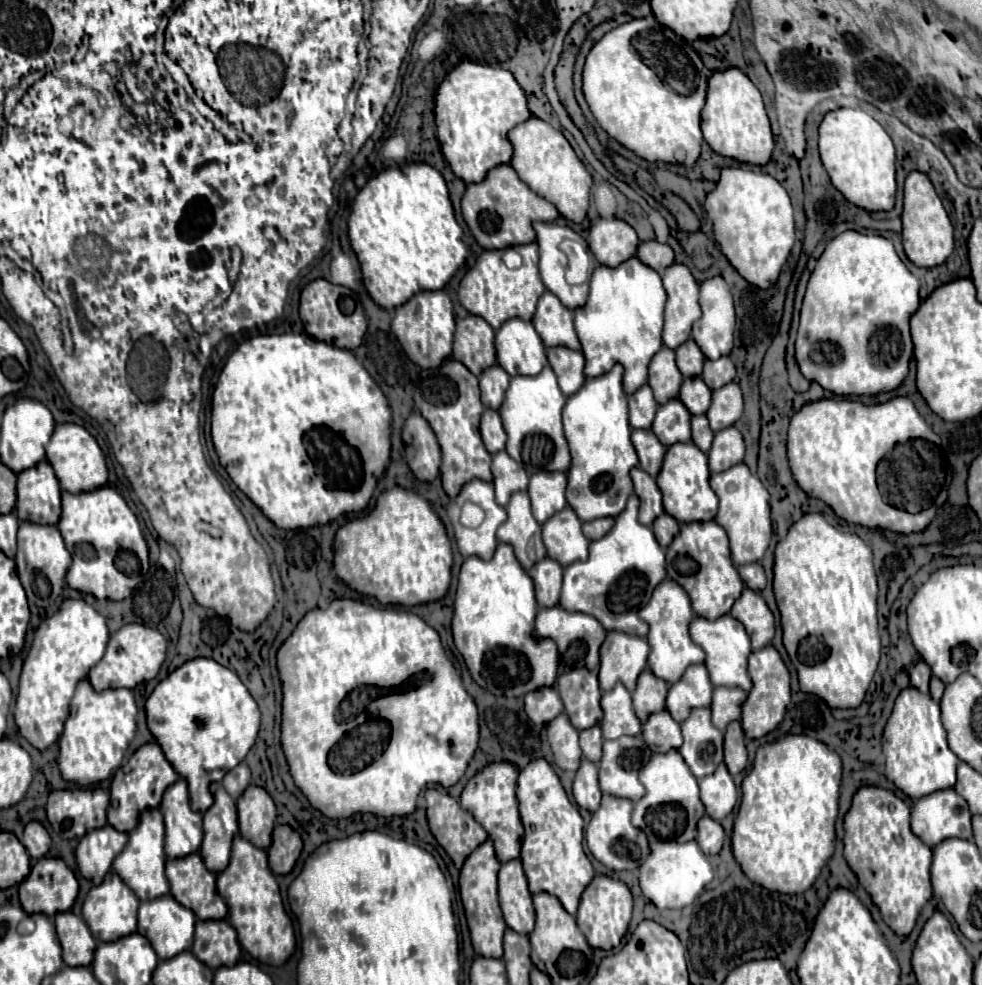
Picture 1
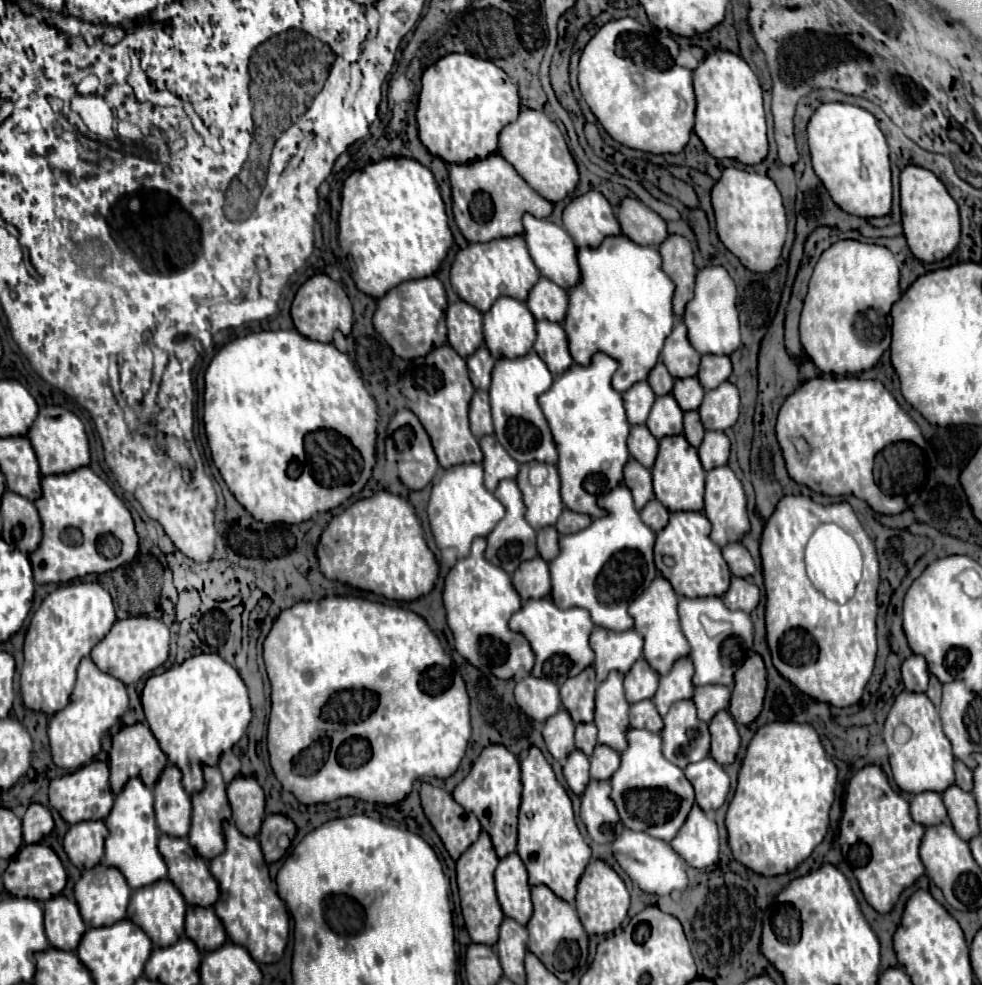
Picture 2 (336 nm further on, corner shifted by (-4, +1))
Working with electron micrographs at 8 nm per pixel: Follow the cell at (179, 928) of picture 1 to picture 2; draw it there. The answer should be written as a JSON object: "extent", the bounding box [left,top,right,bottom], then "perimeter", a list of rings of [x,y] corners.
{"extent":[127,879,187,947],"perimeter":[[[161,879],[153,885],[133,891],[131,903],[127,909],[127,919],[131,919],[135,925],[143,927],[143,931],[149,935],[149,939],[153,941],[155,947],[169,947],[171,943],[177,943],[185,933],[183,931],[185,911],[187,911],[187,903],[185,903],[181,891],[169,879]]]}

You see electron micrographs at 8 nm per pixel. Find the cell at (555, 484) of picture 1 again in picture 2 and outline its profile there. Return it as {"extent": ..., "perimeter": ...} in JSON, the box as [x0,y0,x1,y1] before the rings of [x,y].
{"extent":[517,465,563,529],"perimeter":[[[521,465],[519,475],[517,475],[517,485],[523,493],[523,501],[527,505],[527,521],[531,523],[531,527],[535,529],[543,529],[549,525],[555,525],[563,507],[561,501],[561,479],[559,479],[559,471],[555,465],[547,465],[549,467],[549,477],[541,487],[533,487],[527,481],[527,473],[529,473],[529,465]]]}

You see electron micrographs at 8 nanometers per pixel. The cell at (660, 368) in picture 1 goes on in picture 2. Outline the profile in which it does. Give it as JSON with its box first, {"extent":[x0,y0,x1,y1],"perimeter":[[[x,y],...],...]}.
{"extent":[649,361,675,397],"perimeter":[[[659,361],[659,363],[653,367],[651,375],[649,375],[649,385],[651,385],[653,393],[655,393],[657,397],[667,395],[667,393],[671,393],[673,383],[675,383],[675,379],[673,379],[673,377],[671,377],[671,373],[667,371],[665,363],[663,363],[663,361]]]}

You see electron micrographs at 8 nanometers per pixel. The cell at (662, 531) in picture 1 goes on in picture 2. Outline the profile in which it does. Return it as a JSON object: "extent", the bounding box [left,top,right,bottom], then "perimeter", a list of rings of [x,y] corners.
{"extent":[641,499,669,533],"perimeter":[[[651,499],[641,511],[641,519],[643,523],[647,523],[647,527],[659,533],[669,523],[669,511],[657,499]]]}

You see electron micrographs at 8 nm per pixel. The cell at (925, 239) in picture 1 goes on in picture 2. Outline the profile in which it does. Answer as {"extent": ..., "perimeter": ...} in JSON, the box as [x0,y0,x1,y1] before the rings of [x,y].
{"extent":[901,165,961,263],"perimeter":[[[907,165],[901,171],[901,213],[907,245],[917,259],[927,263],[941,261],[949,257],[953,249],[959,245],[961,225],[957,203],[931,171],[917,165]]]}

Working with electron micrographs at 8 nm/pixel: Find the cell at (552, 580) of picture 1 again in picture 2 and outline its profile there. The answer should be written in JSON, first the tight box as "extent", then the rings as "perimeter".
{"extent":[513,557,551,601],"perimeter":[[[535,557],[527,563],[521,563],[519,569],[513,573],[513,587],[523,601],[547,597],[551,593],[551,573],[547,561]]]}

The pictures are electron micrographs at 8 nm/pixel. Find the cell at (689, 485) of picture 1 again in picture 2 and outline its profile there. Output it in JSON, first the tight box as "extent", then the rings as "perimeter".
{"extent":[651,435,707,511],"perimeter":[[[683,435],[659,441],[659,455],[651,473],[655,497],[669,511],[703,511],[703,483],[707,471],[703,471],[703,465],[699,463],[697,449],[691,447]]]}

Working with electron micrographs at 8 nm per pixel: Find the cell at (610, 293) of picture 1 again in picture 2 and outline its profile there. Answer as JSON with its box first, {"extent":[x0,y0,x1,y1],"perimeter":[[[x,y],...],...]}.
{"extent":[563,235,675,393],"perimeter":[[[625,235],[607,237],[597,249],[581,249],[577,259],[581,267],[581,281],[573,289],[569,289],[569,309],[563,321],[563,327],[569,337],[571,357],[575,363],[587,365],[591,363],[591,355],[595,355],[595,351],[603,351],[605,355],[619,361],[619,369],[613,375],[613,387],[623,393],[631,385],[645,381],[659,359],[663,341],[671,333],[675,321],[671,309],[675,285],[663,271],[661,255],[655,247],[635,245]]]}

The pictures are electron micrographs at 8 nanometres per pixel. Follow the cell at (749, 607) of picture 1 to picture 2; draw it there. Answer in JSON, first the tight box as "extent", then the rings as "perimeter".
{"extent":[723,577,761,613],"perimeter":[[[739,577],[731,579],[729,591],[723,595],[723,601],[727,603],[729,609],[739,609],[745,613],[753,613],[759,605],[759,599],[761,593],[757,585],[749,583],[749,579],[739,579]]]}

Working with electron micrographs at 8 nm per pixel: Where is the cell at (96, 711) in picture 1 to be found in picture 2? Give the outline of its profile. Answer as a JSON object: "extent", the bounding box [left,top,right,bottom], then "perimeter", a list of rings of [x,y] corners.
{"extent":[49,657,127,769],"perimeter":[[[85,657],[79,663],[79,677],[71,693],[71,703],[63,711],[55,713],[49,721],[49,745],[55,765],[63,769],[77,769],[81,765],[91,763],[101,751],[103,735],[123,717],[127,709],[127,687],[119,679],[99,671],[95,663]]]}

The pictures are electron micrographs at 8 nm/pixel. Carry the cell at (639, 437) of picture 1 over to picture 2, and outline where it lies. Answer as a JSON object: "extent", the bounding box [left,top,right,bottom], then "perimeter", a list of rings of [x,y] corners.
{"extent":[627,425,659,469],"perimeter":[[[645,425],[631,427],[627,447],[629,447],[631,457],[637,459],[643,467],[651,469],[655,465],[657,451],[659,451],[659,441],[651,435],[651,431],[647,431]]]}

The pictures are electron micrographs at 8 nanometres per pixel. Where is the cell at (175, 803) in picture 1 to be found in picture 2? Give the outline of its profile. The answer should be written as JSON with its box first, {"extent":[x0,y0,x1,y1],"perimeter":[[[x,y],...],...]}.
{"extent":[153,765,191,839],"perimeter":[[[167,765],[153,793],[159,831],[185,839],[191,829],[191,795],[183,791],[181,779],[181,771],[175,765]]]}

